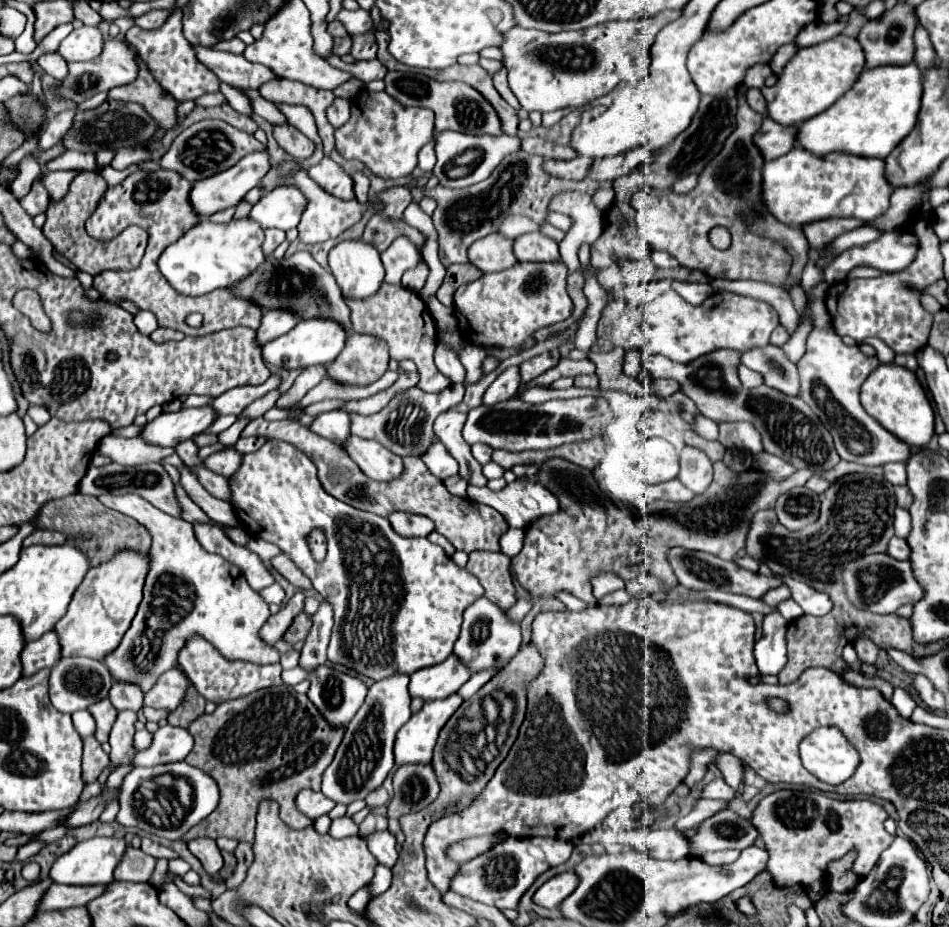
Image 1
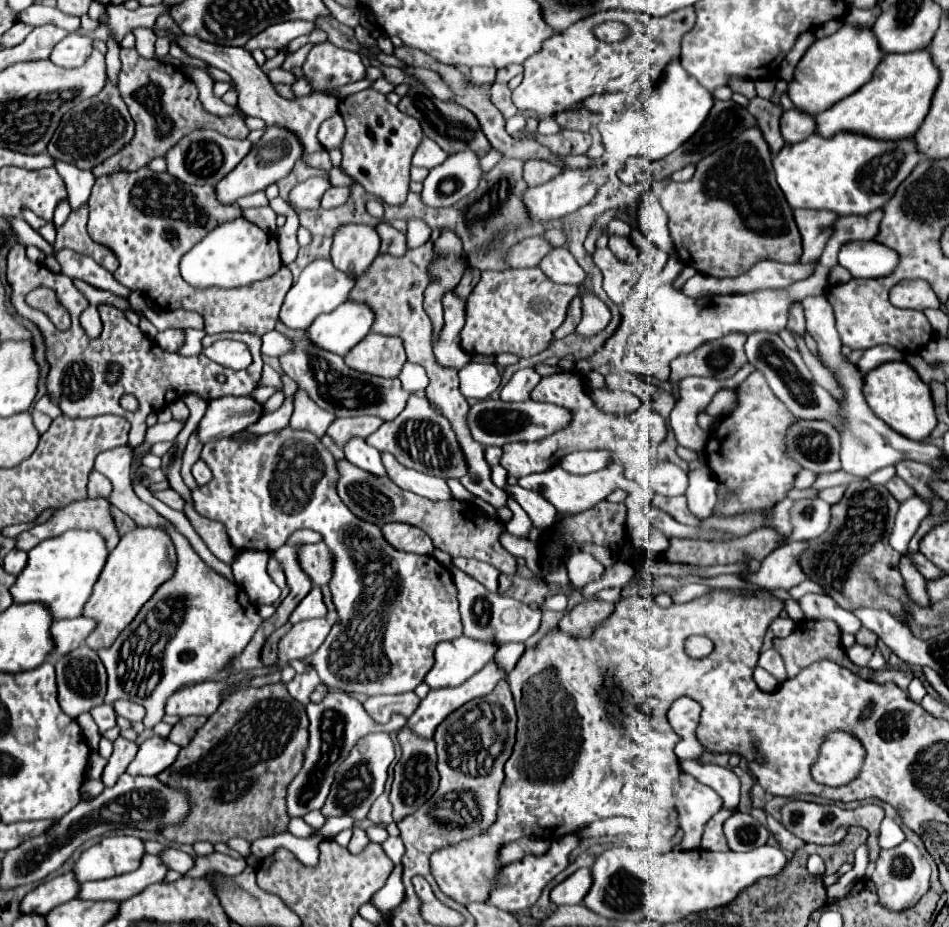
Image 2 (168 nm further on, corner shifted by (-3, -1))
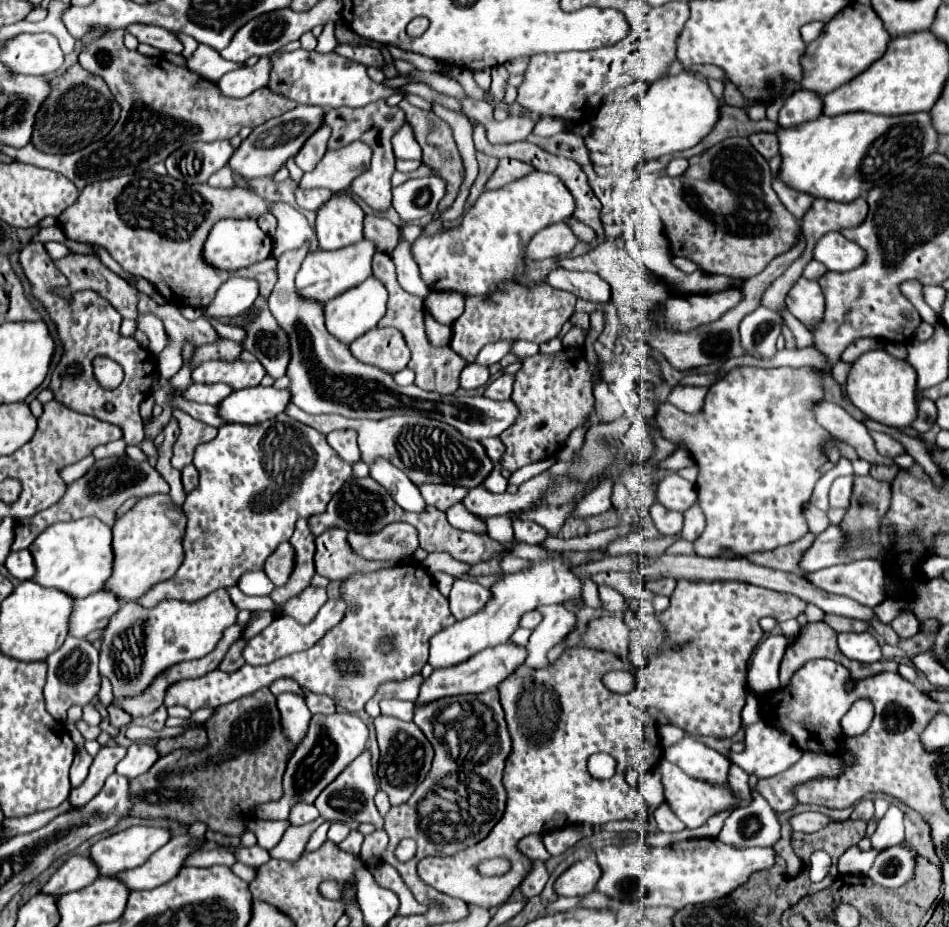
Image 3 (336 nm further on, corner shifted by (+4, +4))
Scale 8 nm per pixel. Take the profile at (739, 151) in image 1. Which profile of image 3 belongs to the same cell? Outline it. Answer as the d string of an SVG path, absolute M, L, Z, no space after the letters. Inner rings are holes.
M728 137L720 141L704 153L694 155L684 175L662 175L656 179L656 185L658 187L652 201L660 211L670 253L690 259L704 273L718 273L742 281L750 279L758 275L768 265L768 261L790 251L798 241L800 227L796 225L792 213L788 213L788 209L784 209L784 205L776 197L768 161L752 147L748 137Z

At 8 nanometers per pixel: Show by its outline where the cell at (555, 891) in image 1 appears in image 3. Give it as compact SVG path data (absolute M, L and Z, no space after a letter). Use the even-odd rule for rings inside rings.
M588 857L568 867L556 879L554 891L556 895L562 895L562 897L582 897L596 889L598 879L600 879L600 867L596 865L596 859Z

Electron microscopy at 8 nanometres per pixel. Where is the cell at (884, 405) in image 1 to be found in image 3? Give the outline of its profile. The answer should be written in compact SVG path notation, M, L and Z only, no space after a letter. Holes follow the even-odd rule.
M880 349L868 351L854 361L846 381L846 395L864 415L890 427L912 427L914 419L918 417L916 371L908 361L900 361Z

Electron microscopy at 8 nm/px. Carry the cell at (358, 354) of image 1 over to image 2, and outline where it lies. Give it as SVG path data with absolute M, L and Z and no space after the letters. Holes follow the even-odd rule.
M369 334L345 356L345 362L353 370L365 374L395 378L399 376L403 364L407 362L407 356L403 340L399 336Z

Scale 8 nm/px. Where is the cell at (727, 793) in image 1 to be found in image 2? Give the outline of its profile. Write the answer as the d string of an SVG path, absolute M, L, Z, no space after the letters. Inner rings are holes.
M689 774L679 776L679 782L675 784L675 798L679 824L685 832L679 848L681 850L699 848L705 824L723 806L721 798L709 786L697 782Z

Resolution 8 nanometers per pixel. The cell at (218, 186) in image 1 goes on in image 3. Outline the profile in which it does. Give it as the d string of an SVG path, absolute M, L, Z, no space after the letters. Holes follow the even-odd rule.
M298 105L292 111L262 123L260 127L256 127L242 141L242 145L232 155L232 161L228 161L228 167L232 171L236 171L236 175L240 175L242 179L272 177L286 163L288 157L292 157L292 155L296 155L300 151L304 141L320 127L322 117L324 117L324 109L312 107L312 105Z

